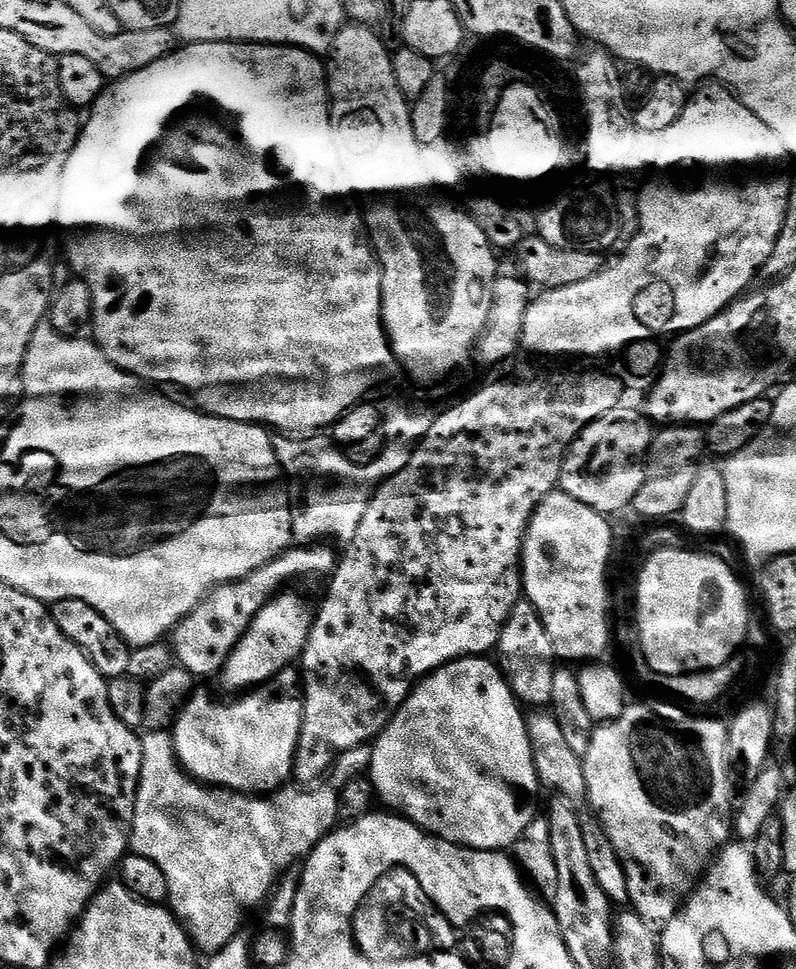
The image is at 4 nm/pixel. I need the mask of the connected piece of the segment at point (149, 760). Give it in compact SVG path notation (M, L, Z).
M145 731L140 745L142 766L140 782L136 786L130 848L135 855L154 862L162 870L168 883L167 903L171 911L186 925L195 947L207 950L221 948L233 940L241 931L240 923L248 908L255 904L263 905L280 874L303 861L325 835L337 827L340 792L350 780L363 777L372 766L371 747L359 744L336 757L330 769L331 776L334 776L334 788L301 790L288 786L261 798L256 794L229 794L224 790L197 786L194 780L185 775L179 763L174 762L174 740L167 731Z

